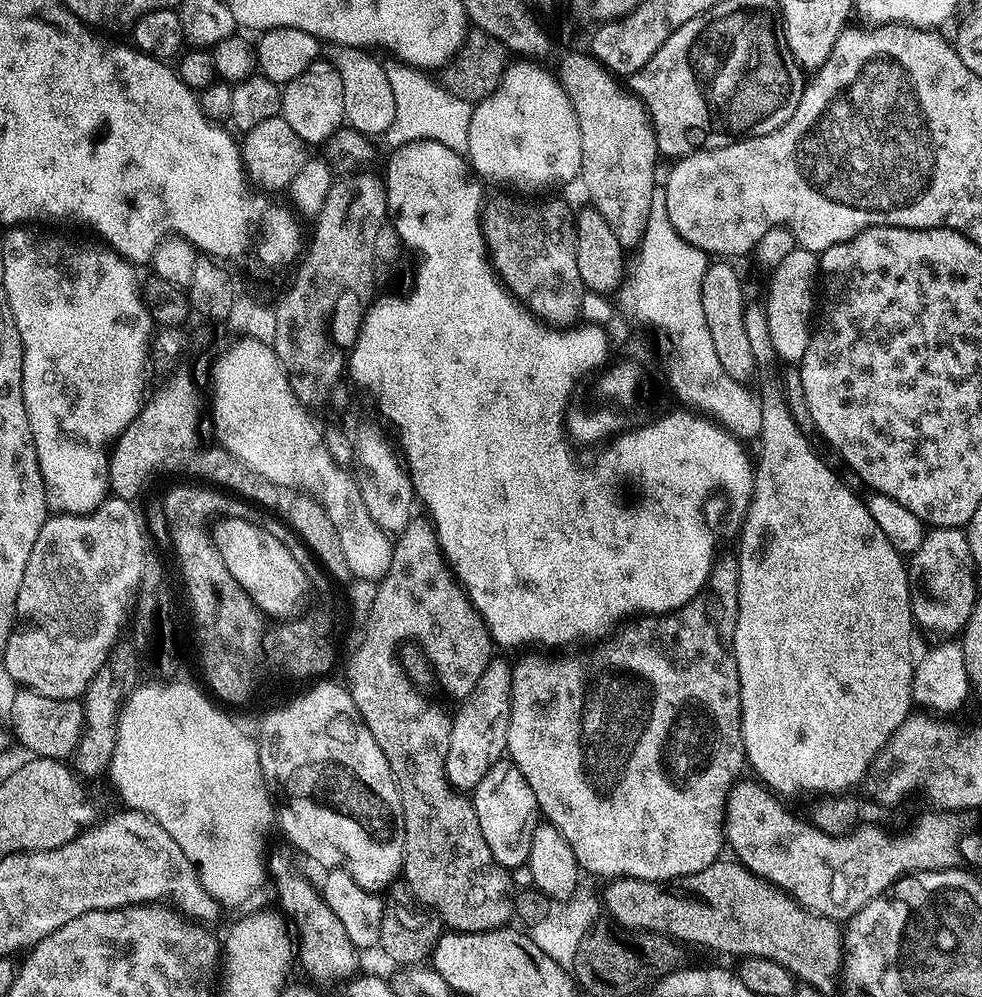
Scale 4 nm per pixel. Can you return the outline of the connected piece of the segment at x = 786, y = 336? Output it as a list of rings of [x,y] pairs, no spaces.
[[[797,247],[780,264],[775,265],[772,285],[766,295],[768,321],[770,322],[770,338],[774,342],[777,357],[784,362],[799,362],[806,354],[806,346],[812,337],[810,325],[814,320],[814,296],[812,291],[818,288],[818,256]]]

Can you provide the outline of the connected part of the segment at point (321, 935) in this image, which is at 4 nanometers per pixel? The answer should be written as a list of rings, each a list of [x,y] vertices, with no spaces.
[[[287,847],[280,848],[277,852],[269,851],[266,856],[266,872],[276,883],[276,900],[279,911],[290,921],[294,929],[295,939],[298,941],[298,962],[316,976],[321,976],[324,980],[340,980],[351,978],[357,975],[360,964],[358,950],[354,942],[350,942],[350,937],[346,934],[346,929],[342,927],[342,922],[338,922],[338,917],[330,906],[326,906],[319,887],[311,884],[302,873],[296,869],[296,864],[292,861],[293,853]]]

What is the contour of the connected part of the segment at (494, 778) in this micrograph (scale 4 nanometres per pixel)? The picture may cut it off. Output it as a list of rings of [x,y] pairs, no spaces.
[[[501,758],[490,764],[482,782],[471,789],[470,802],[474,806],[474,814],[478,814],[482,838],[486,838],[486,846],[490,846],[490,854],[494,854],[496,861],[509,870],[527,865],[534,830],[542,817],[538,798],[534,798],[530,782],[522,778],[522,770],[518,770],[515,762]]]

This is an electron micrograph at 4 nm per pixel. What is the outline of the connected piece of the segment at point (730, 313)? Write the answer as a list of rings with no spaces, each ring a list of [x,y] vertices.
[[[716,260],[709,263],[706,274],[702,278],[702,312],[706,326],[709,327],[710,338],[713,339],[714,350],[721,359],[723,369],[736,379],[743,379],[755,368],[750,338],[747,337],[744,301],[746,293],[742,288],[742,280],[729,261]]]

